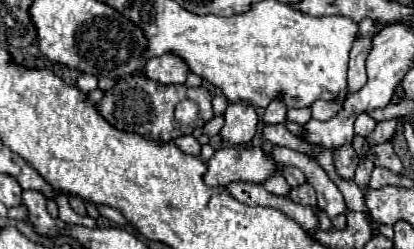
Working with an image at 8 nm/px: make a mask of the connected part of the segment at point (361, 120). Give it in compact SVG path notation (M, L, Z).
M363 112L363 114L359 114L357 120L355 120L355 134L367 138L367 136L373 132L375 126L377 126L377 122L375 122L367 112Z

